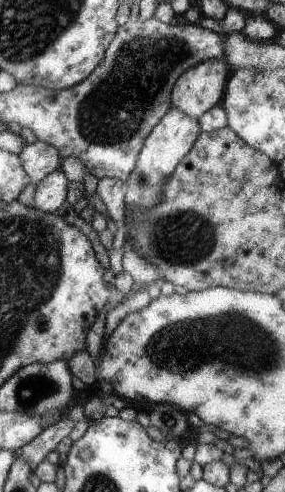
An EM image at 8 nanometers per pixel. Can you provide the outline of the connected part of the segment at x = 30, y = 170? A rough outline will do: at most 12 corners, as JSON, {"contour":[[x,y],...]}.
{"contour":[[37,140],[19,155],[34,185],[61,166],[60,152]]}

